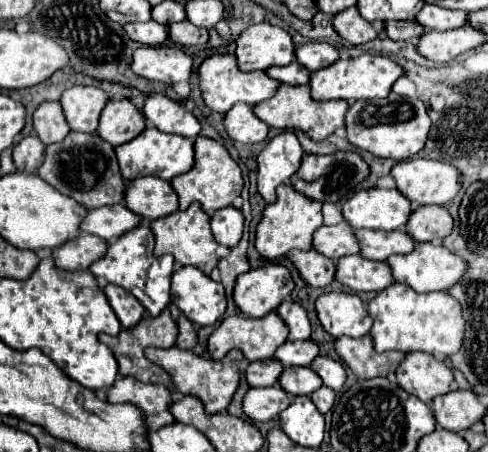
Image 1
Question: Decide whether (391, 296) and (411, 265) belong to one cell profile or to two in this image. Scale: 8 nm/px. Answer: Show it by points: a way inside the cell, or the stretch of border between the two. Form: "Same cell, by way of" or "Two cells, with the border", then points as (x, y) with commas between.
Two cells, with the border (394, 282), (405, 283), (406, 285), (408, 285), (408, 287), (411, 287), (414, 291), (417, 291), (418, 293), (438, 291), (447, 292)

